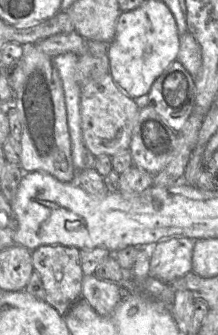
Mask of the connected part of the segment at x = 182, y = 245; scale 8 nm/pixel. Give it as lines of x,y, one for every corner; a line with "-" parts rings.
170,237
153,245
150,249
149,276
170,284
192,272
195,241
188,237

